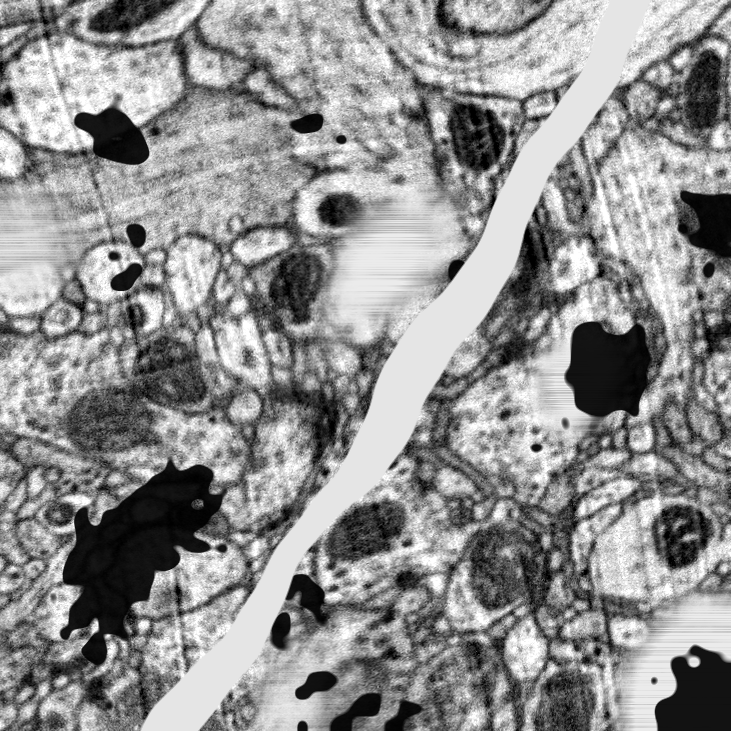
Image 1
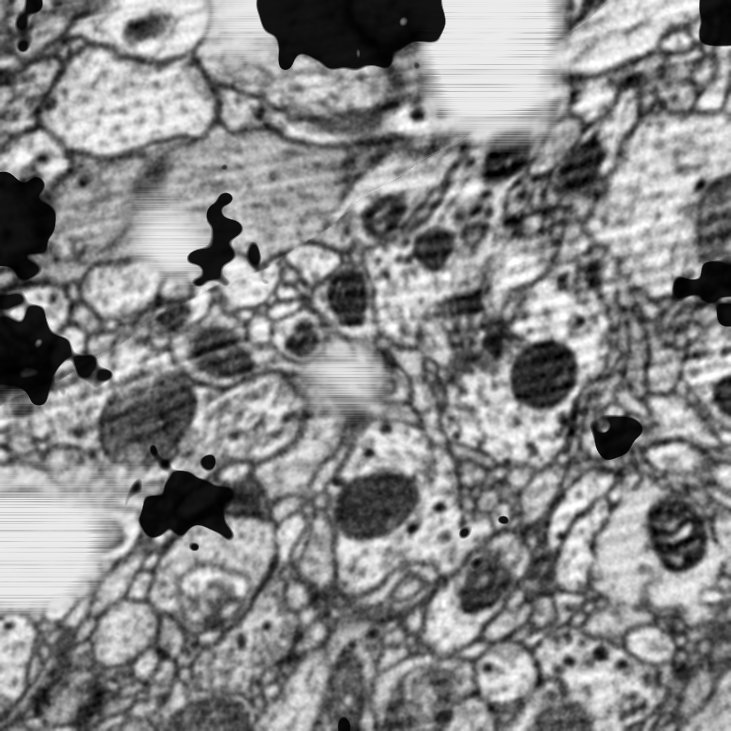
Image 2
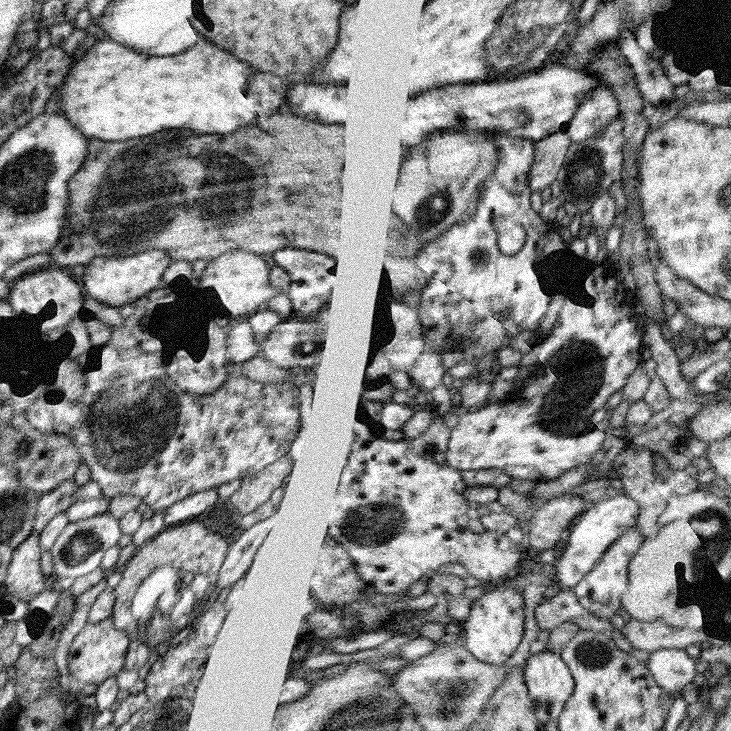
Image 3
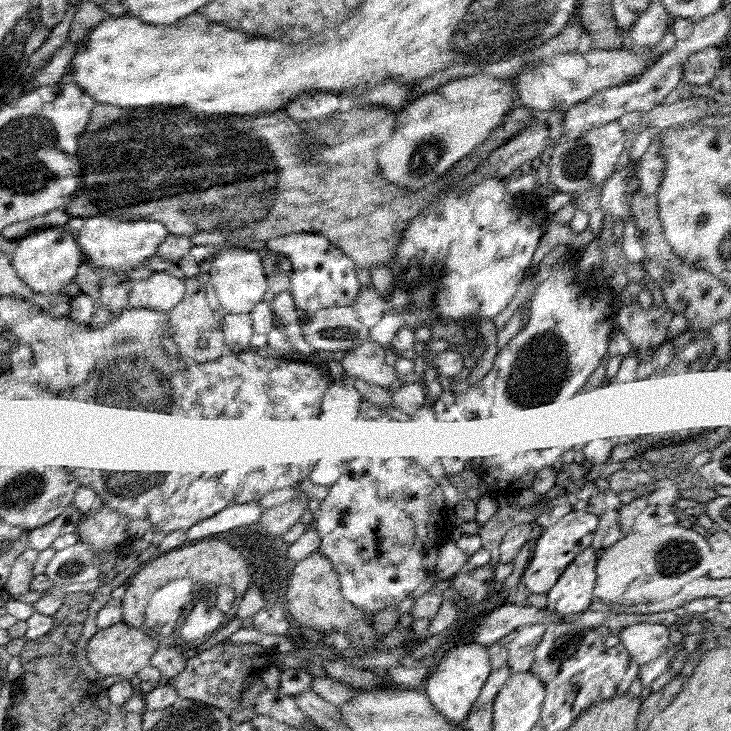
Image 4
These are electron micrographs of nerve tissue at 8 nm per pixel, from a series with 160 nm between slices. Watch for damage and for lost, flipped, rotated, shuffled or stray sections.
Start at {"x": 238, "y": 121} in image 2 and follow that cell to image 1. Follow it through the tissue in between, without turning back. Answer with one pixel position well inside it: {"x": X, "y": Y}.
{"x": 218, "y": 70}

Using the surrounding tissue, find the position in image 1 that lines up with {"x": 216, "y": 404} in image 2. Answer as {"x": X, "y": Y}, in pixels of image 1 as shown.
{"x": 183, "y": 428}

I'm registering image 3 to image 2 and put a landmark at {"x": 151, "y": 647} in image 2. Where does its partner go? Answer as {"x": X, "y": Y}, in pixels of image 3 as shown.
{"x": 113, "y": 663}

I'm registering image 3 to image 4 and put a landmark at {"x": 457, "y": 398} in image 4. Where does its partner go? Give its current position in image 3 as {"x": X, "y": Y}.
{"x": 482, "y": 429}

